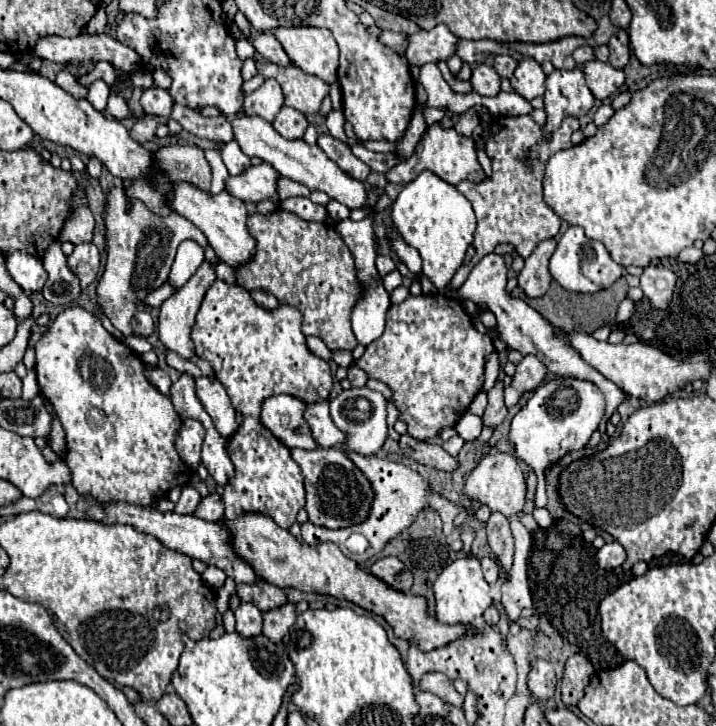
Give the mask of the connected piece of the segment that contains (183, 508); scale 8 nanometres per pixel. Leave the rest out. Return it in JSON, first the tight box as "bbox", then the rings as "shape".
{"bbox":[174,486,202,514],"shape":[[[184,486],[184,488],[182,488],[182,496],[180,496],[180,500],[178,500],[174,512],[176,512],[176,514],[194,514],[194,510],[196,510],[200,498],[202,498],[202,496],[198,494],[196,488]]]}

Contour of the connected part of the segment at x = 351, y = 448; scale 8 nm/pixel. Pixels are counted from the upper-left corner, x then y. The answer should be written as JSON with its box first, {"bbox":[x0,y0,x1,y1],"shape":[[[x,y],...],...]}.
{"bbox":[330,388,388,456],"shape":[[[350,388],[350,390],[340,392],[336,398],[330,398],[330,418],[346,434],[344,444],[348,452],[372,456],[382,448],[388,436],[386,398],[380,392],[374,392],[370,388]]]}

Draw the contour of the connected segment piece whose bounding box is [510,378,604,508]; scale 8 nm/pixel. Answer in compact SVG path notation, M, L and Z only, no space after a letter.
M556 378L534 390L532 398L520 412L512 418L510 442L514 444L516 458L524 460L537 476L537 488L534 498L535 508L547 504L545 472L546 468L562 458L566 452L580 450L588 444L592 432L600 426L604 418L604 394L600 388L586 380L576 378Z

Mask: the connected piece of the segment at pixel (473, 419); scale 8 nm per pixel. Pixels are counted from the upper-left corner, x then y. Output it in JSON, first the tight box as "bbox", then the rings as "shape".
{"bbox":[456,412,483,442],"shape":[[[464,412],[464,416],[456,422],[456,432],[464,438],[464,442],[472,442],[480,436],[480,430],[483,428],[483,420],[480,416],[474,416],[470,412]]]}

